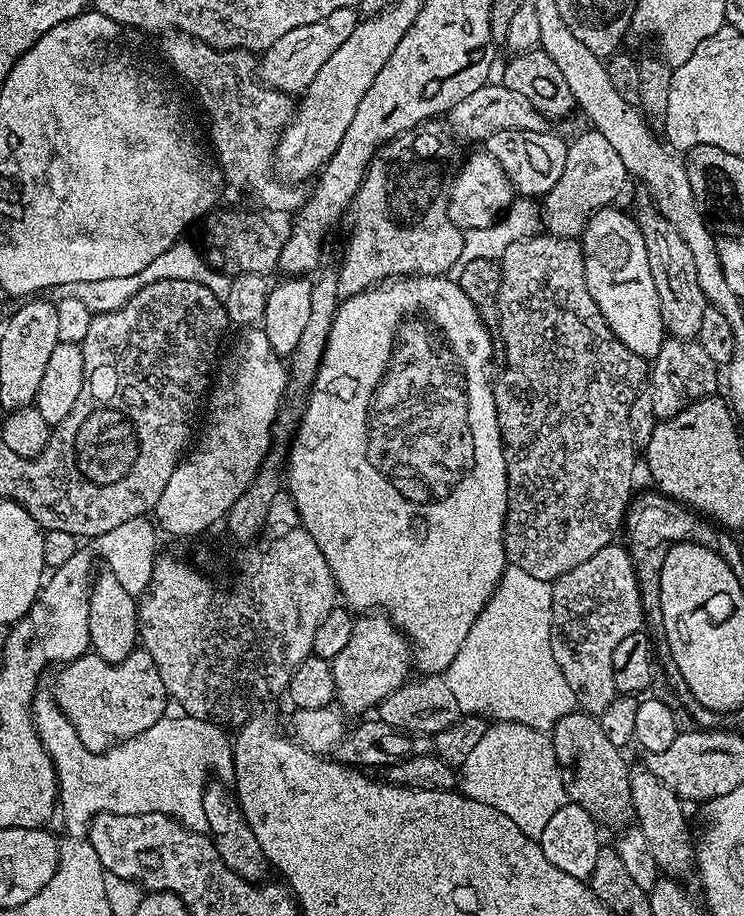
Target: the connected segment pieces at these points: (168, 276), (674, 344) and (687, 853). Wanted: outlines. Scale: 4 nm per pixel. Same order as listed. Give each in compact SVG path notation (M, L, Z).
M181 238L172 244L164 254L158 254L158 258L154 258L154 262L150 262L150 266L138 270L138 274L130 274L130 278L101 278L98 282L74 282L62 285L58 292L60 296L78 298L94 314L113 312L126 306L126 302L130 302L130 298L134 298L134 294L138 294L138 290L142 290L142 286L150 286L154 282L162 282L163 280L198 282L211 290L219 300L224 300L226 294L230 294L232 277L210 267L207 260L204 259L203 251L197 245L195 248L188 238Z
M666 338L662 342L662 350L650 364L650 384L647 389L650 398L654 402L654 414L657 418L667 418L678 414L684 408L702 399L703 396L711 396L717 391L716 372L718 365L714 358L709 358L706 350L694 338L690 340L678 340Z
M633 767L628 777L635 827L642 830L646 846L650 846L650 854L654 854L654 862L661 873L677 882L684 882L697 867L694 840L688 837L688 820L684 817L685 801L676 796L674 790L670 790L670 786L658 778L658 774L650 774L646 767Z

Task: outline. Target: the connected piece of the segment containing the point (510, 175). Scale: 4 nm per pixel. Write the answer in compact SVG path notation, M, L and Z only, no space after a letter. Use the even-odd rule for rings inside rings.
M502 130L501 133L491 134L486 141L486 151L489 152L502 166L508 181L521 197L543 198L550 190L554 190L554 182L562 178L562 170L566 166L566 154L569 141L555 136L552 130L545 132L519 132L518 130Z

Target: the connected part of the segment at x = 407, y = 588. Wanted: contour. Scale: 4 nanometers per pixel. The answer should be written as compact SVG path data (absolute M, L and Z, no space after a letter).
M443 275L443 276L405 276L405 277L403 277L403 278L393 278L393 279L391 279L391 280L389 280L389 281L387 281L387 282L384 282L384 283L381 283L381 284L380 284L380 285L379 285L379 286L373 286L373 287L371 287L371 288L365 288L365 289L364 289L364 291L362 291L362 292L354 292L354 293L351 293L351 294L348 294L348 295L345 295L345 296L344 296L344 297L343 297L343 299L341 299L341 302L340 302L340 305L339 305L339 306L337 306L337 307L336 307L336 313L335 313L335 314L334 314L334 318L333 318L333 319L332 319L332 325L331 325L331 326L330 326L330 334L329 334L329 335L328 335L328 341L327 341L327 342L326 342L326 350L325 350L325 351L324 351L324 357L323 357L323 358L322 358L322 362L321 362L321 363L320 363L320 369L319 369L319 370L318 370L318 374L317 374L317 375L316 375L316 380L315 380L315 381L314 381L314 383L312 383L312 387L311 387L311 389L310 389L310 391L309 391L309 393L308 393L308 398L307 398L307 401L306 401L306 403L305 403L305 405L304 405L304 410L303 410L303 413L302 413L302 415L301 415L301 417L300 417L300 423L299 423L299 425L298 425L298 427L297 427L297 429L296 429L296 431L295 431L295 433L294 433L294 439L293 439L293 440L292 440L292 441L291 441L291 444L290 444L290 447L292 447L292 449L290 449L290 450L289 450L289 452L288 452L288 480L287 480L287 476L286 476L286 492L289 492L289 494L290 494L290 495L292 495L292 500L293 500L293 502L294 502L294 503L296 503L296 512L297 512L297 514L298 514L298 515L300 515L300 520L299 520L299 523L300 523L300 524L301 524L301 525L302 525L302 526L303 526L303 527L304 527L304 528L305 528L305 530L307 530L307 531L308 531L308 533L309 533L309 534L310 534L310 538L314 538L314 542L318 542L318 550L322 550L322 558L326 558L326 566L330 566L330 574L332 574L332 575L333 575L333 576L334 576L334 582L335 582L335 583L336 583L336 591L337 591L337 593L339 593L339 595L340 595L340 596L341 596L341 597L342 597L342 600L343 600L343 603L344 603L344 604L345 604L345 605L347 605L347 607L348 607L348 608L349 608L349 609L352 609L352 610L357 610L357 609L356 609L356 608L364 608L364 609L360 609L360 610L379 610L379 611L380 611L380 612L381 612L381 613L383 613L383 615L385 615L385 616L387 616L387 617L388 617L388 619L389 619L389 620L391 620L391 621L392 621L392 623L393 623L393 624L395 624L395 625L396 625L396 627L397 627L397 628L399 628L399 629L400 629L400 631L401 631L401 632L403 632L403 633L404 633L404 635L405 635L405 637L406 637L406 639L407 639L407 641L408 641L408 643L409 643L409 645L410 645L410 651L411 651L411 653L412 653L412 664L413 664L413 665L414 665L414 668L415 668L415 671L416 671L416 668L417 668L417 670L418 670L418 672L417 672L417 673L420 673L420 674L423 674L423 675L424 675L424 676L438 676L438 675L441 675L441 674L443 674L443 673L445 673L445 672L447 672L447 671L448 671L448 667L449 667L449 666L450 666L450 662L454 662L454 658L458 658L458 650L462 650L462 642L466 642L466 634L470 634L470 626L474 626L474 622L475 622L475 621L476 621L476 619L477 619L477 618L478 618L478 614L482 614L482 610L483 610L483 609L484 609L484 607L485 607L485 606L486 606L486 602L487 602L487 601L488 601L488 600L489 600L489 599L490 599L490 597L491 597L491 596L492 596L492 595L493 595L493 594L494 594L494 590L495 590L495 589L496 589L496 587L497 587L497 586L498 586L498 582L499 582L499 581L500 581L500 579L501 579L501 578L502 578L502 574L503 574L503 573L504 573L504 569L505 569L505 567L506 567L506 557L505 557L505 554L504 554L504 519L505 519L505 518L506 518L506 506L507 506L507 505L508 505L508 479L507 479L507 478L506 478L506 458L505 458L505 457L504 457L504 443L503 443L503 442L502 442L502 438L501 438L501 437L500 437L500 427L499 427L499 426L498 426L498 410L497 410L497 409L496 409L496 407L495 407L495 406L494 406L494 394L493 394L493 393L492 393L492 389L493 389L493 387L494 387L494 384L493 384L493 381L492 381L492 380L491 380L491 379L490 379L490 376L489 376L489 380L488 380L488 372L487 372L487 368L488 368L488 363L490 363L490 362L491 362L491 360L492 360L492 340L493 340L493 344L494 344L494 336L493 336L493 333L492 333L492 336L491 336L491 334L490 334L490 333L488 333L488 332L491 332L491 331L490 331L490 328L489 328L489 325L487 325L487 324L485 324L485 323L484 323L484 320L483 320L483 318L482 318L482 317L480 317L480 315L479 315L479 314L478 314L478 312L477 312L477 310L476 310L476 307L475 307L475 306L474 306L474 302L470 302L470 298L466 298L466 294L462 294L462 286L461 286L461 285L460 285L460 283L458 283L458 282L457 282L457 281L456 281L456 280L455 280L455 279L452 279L452 280L448 280L448 279L452 279L452 278L449 278L449 277L448 277L448 276L447 276L447 275Z

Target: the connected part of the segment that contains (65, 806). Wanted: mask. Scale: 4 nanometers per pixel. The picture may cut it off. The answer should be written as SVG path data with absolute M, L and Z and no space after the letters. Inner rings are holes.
M37 691L32 697L32 721L36 727L38 738L47 750L52 765L56 768L58 785L58 812L64 815L64 824L68 827L67 835L80 838L85 835L88 823L100 812L114 814L150 814L161 812L177 820L183 828L192 832L207 833L206 810L203 806L204 786L209 783L211 772L217 772L219 779L231 781L233 741L227 736L225 729L218 724L211 724L187 714L166 714L150 730L142 730L129 740L121 740L113 744L106 752L91 752L82 746L82 738L78 738L78 730L62 714L56 705L56 697L51 691Z

